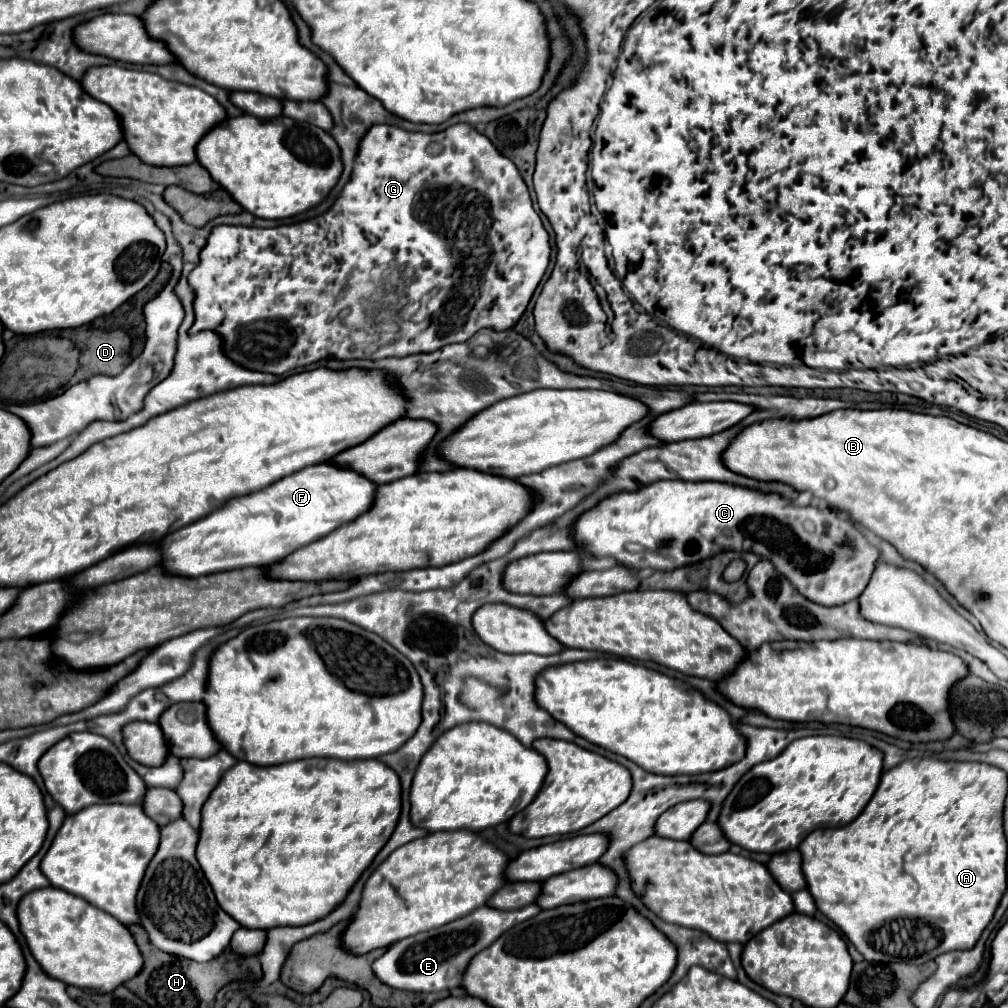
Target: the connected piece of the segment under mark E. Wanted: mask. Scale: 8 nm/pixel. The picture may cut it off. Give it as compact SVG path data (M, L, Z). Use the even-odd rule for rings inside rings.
M536 904L524 906L520 910L496 910L482 906L474 910L472 914L454 920L450 924L444 924L440 928L432 928L426 932L420 932L416 936L408 936L404 940L394 942L374 964L374 974L388 986L398 990L410 990L410 992L438 992L438 990L452 990L460 986L462 974L480 950L488 948L494 940L498 940L508 928L536 916L540 908Z

